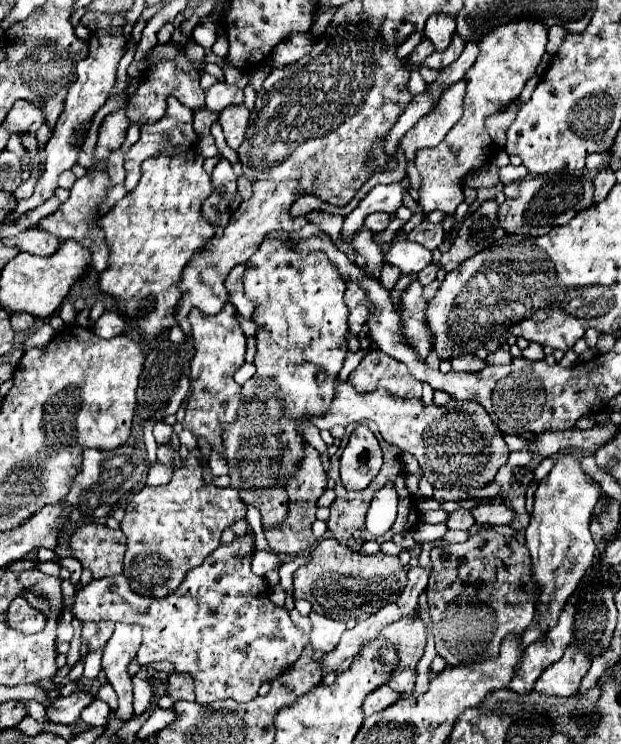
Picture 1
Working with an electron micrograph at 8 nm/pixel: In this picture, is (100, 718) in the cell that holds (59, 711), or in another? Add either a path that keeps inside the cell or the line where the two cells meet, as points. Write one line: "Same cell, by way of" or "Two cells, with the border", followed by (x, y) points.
Two cells, with the border (80, 718), (81, 711), (83, 711), (85, 707), (92, 705), (93, 701), (96, 698)

